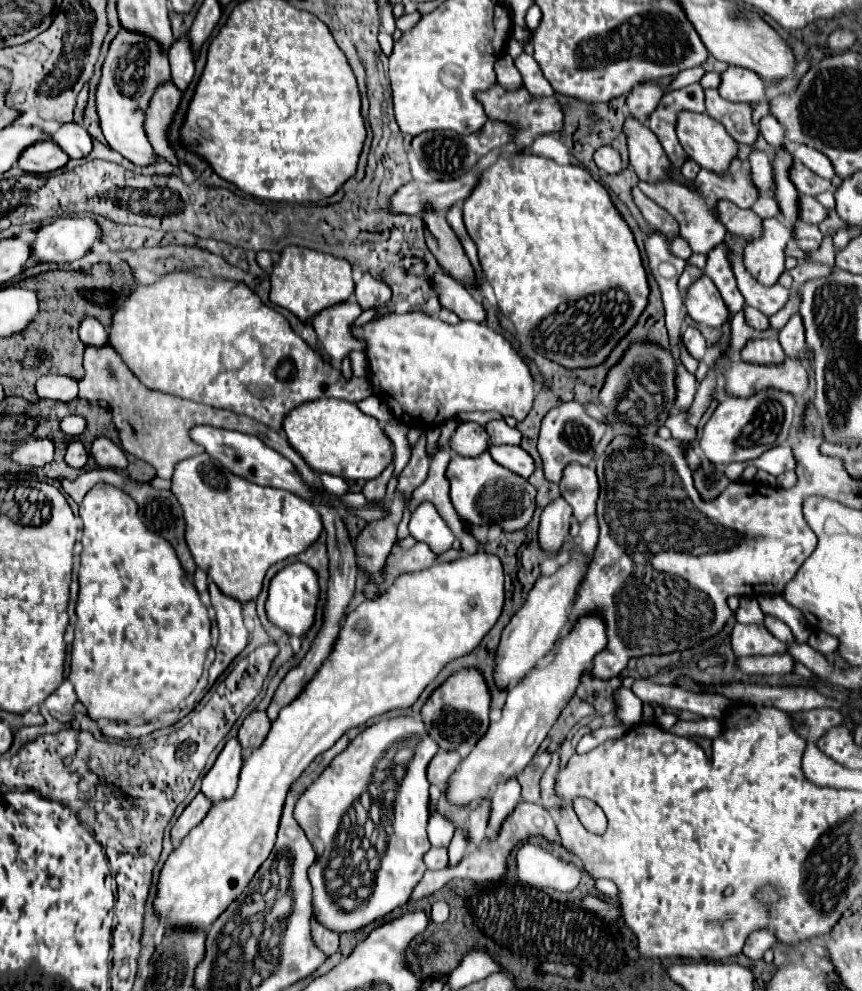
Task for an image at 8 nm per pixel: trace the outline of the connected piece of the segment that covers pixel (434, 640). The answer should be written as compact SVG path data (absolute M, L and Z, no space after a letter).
M477 553L477 555L467 555L463 559L457 559L457 561L451 561L451 563L437 563L429 569L423 569L423 571L417 571L417 573L403 573L401 579L395 579L389 587L385 587L385 591L381 593L381 597L377 601L363 601L359 603L345 619L343 627L341 627L341 633L335 641L335 647L331 651L331 655L323 661L323 665L319 667L319 671L313 675L313 679L305 685L305 689L301 691L301 695L287 707L281 709L279 717L271 723L271 731L267 735L267 739L261 743L259 749L255 749L243 763L243 769L241 769L241 775L239 775L239 787L235 791L235 795L231 799L223 799L219 803L213 803L213 807L209 809L207 817L181 841L179 849L175 849L169 859L165 861L163 869L161 869L161 877L159 877L159 891L157 891L157 897L155 897L155 909L161 917L169 917L169 927L191 927L191 929L207 929L225 909L227 905L237 897L241 895L241 891L247 887L247 883L253 879L253 875L257 873L257 869L261 867L261 863L269 857L271 849L273 849L273 843L275 843L275 833L277 833L277 825L279 825L279 817L281 817L281 809L283 809L283 803L285 803L285 793L289 791L291 783L313 763L313 759L317 755L321 755L323 751L327 751L327 747L331 747L341 735L345 735L349 729L353 727L359 727L359 725L365 725L371 717L377 717L377 715L383 715L391 709L403 709L403 707L411 707L421 691L439 675L439 671L453 659L473 651L479 641L489 633L489 629L497 623L499 615L501 615L501 609L503 609L503 567L501 567L501 561L499 557L495 555L487 555L487 553Z

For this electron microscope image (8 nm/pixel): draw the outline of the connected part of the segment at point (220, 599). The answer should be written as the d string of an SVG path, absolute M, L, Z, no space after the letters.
M209 581L211 605L217 611L217 625L219 625L219 643L215 647L217 657L208 670L208 691L217 681L217 677L231 665L231 661L247 647L247 627L241 615L241 603L233 597L227 597Z

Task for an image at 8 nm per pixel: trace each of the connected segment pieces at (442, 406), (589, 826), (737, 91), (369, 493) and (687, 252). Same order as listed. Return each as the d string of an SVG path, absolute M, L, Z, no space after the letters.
M421 311L403 315L391 313L353 329L353 335L367 341L365 355L369 359L369 379L375 393L387 401L391 413L409 427L427 429L463 411L499 411L501 417L515 417L517 421L523 421L531 411L535 381L527 371L527 365L501 333L495 333L483 323L459 321L457 325L449 325Z
M575 799L575 813L583 826L592 833L603 834L607 828L607 818L601 807L591 803L589 799Z
M729 67L725 73L721 73L719 95L733 103L749 103L755 123L769 115L769 99L765 95L765 85L753 71Z
M393 463L379 477L367 481L367 485L363 487L363 495L367 499L383 499L383 495L387 491L387 481L391 479L391 475L393 475Z
M677 235L668 241L670 251L673 255L687 260L691 254L692 250L685 239L683 239L680 235Z

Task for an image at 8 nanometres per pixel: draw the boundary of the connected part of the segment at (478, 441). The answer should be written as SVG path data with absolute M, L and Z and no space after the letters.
M461 423L455 429L455 433L451 435L449 447L463 457L481 455L489 447L487 431L485 431L485 427L481 427L477 423Z

